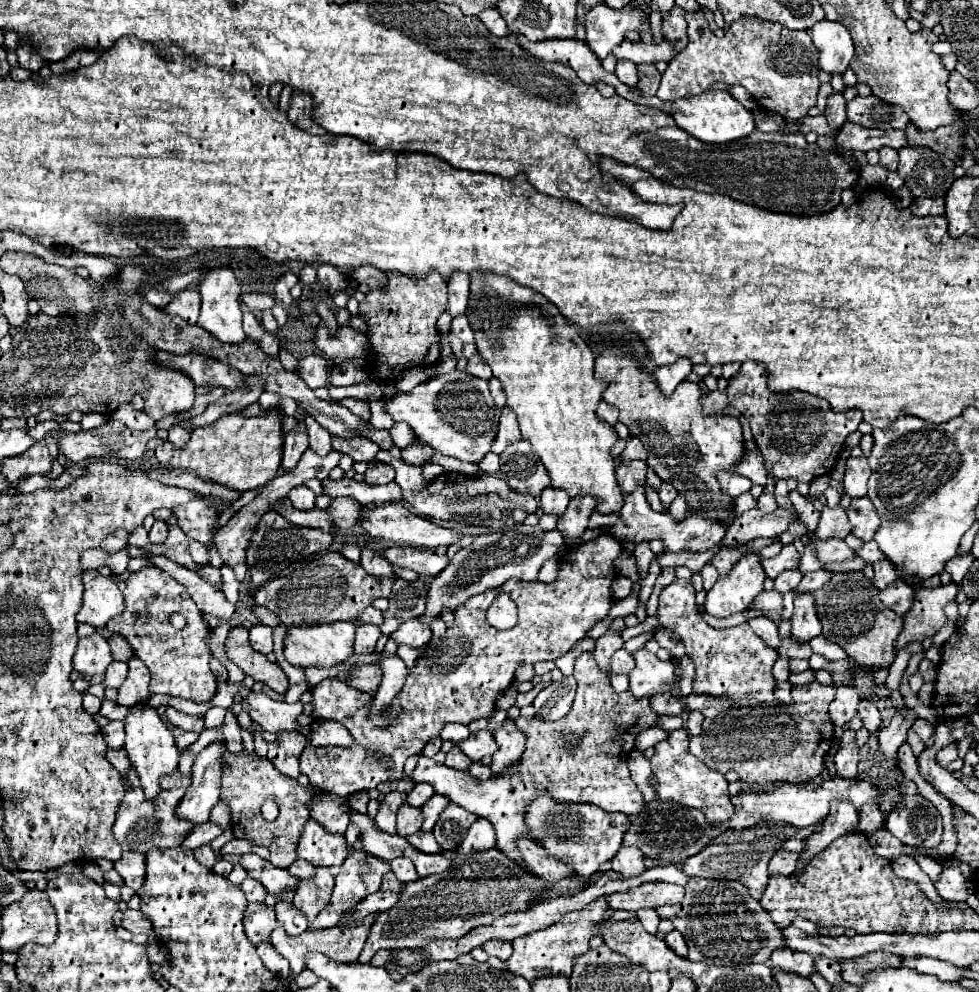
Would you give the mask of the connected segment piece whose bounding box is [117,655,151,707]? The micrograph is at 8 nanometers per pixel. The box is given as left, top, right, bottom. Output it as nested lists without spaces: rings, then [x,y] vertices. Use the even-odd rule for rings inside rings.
[[[133,655],[133,659],[129,661],[129,675],[125,679],[125,683],[119,687],[119,695],[117,695],[117,703],[119,705],[129,705],[133,707],[135,703],[147,699],[149,693],[149,671],[147,667]]]

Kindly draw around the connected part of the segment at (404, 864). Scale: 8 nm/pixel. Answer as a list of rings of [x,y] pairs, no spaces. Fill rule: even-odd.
[[[399,857],[399,859],[393,859],[391,861],[391,871],[395,873],[395,877],[401,881],[401,883],[409,883],[409,881],[415,881],[419,875],[415,871],[415,865],[411,863],[411,859],[405,859],[405,857]]]

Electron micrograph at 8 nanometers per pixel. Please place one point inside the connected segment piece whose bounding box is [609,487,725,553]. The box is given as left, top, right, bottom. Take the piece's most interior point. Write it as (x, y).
(638, 523)

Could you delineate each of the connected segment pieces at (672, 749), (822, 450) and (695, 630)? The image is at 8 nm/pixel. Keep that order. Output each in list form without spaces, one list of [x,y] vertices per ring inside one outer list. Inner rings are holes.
[[[675,729],[675,731],[669,731],[667,739],[659,741],[653,747],[655,753],[649,761],[653,767],[657,797],[665,803],[679,803],[683,807],[699,809],[705,815],[709,825],[719,825],[719,823],[729,821],[729,817],[735,813],[735,807],[733,807],[729,791],[727,791],[727,779],[721,773],[705,767],[689,751],[685,751],[685,741],[689,741],[687,731]]]
[[[747,361],[741,369],[729,379],[727,387],[729,405],[741,409],[741,415],[749,421],[753,437],[765,457],[767,469],[773,471],[775,479],[795,477],[797,481],[813,481],[829,473],[841,453],[841,447],[849,433],[857,431],[861,411],[843,411],[835,413],[819,397],[813,397],[803,391],[773,393],[767,389],[767,373],[761,363]]]
[[[675,579],[659,595],[657,609],[659,623],[677,633],[685,645],[685,653],[693,659],[697,667],[697,677],[693,681],[693,691],[701,695],[711,695],[715,699],[755,699],[755,701],[775,701],[775,677],[771,673],[777,651],[769,647],[761,637],[757,637],[747,623],[729,629],[709,627],[695,605],[695,589],[687,579]]]

